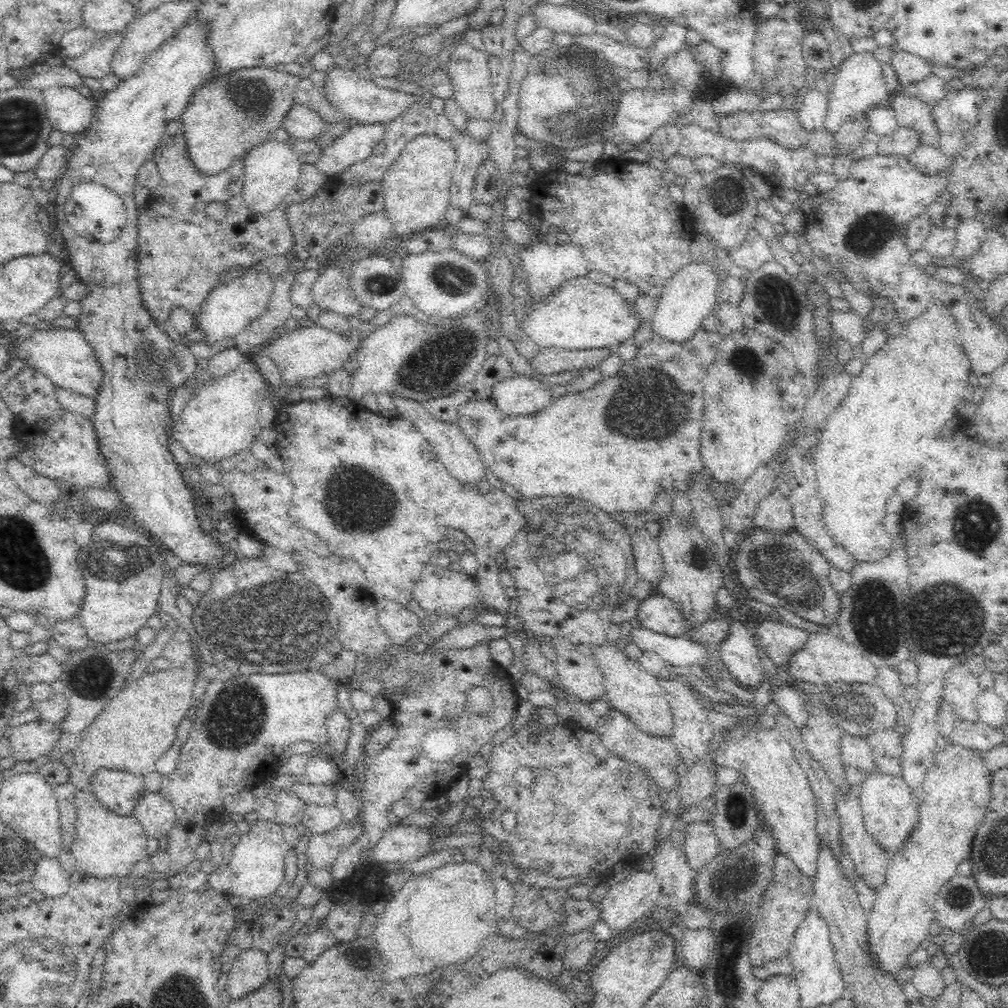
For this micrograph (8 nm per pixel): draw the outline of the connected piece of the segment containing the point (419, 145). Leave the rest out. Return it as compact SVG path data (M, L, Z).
M436 133L418 134L414 136L400 156L389 166L389 169L381 178L383 186L383 205L384 211L394 225L394 236L410 236L415 231L423 231L440 227L450 220L450 193L449 188L455 172L457 163L457 152L448 139L442 139Z

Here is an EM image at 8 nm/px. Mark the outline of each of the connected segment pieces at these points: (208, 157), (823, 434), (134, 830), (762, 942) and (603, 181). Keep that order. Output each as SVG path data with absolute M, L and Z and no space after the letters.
M269 67L243 68L208 76L193 90L186 111L178 118L183 125L186 153L194 168L204 175L218 174L276 129L282 129L282 122L296 104L294 92L298 82L298 76Z
M932 303L926 307L922 314L915 319L912 319L908 324L904 324L903 331L897 337L890 337L884 341L883 345L868 359L863 359L863 369L860 373L852 379L852 388L850 394L842 400L840 406L836 406L834 412L828 414L822 430L820 432L819 440L814 448L813 454L813 469L816 476L816 491L817 498L822 502L823 514L821 515L822 524L825 530L830 534L832 540L836 544L846 549L850 556L856 559L856 562L876 562L882 556L886 556L892 548L892 540L888 538L886 530L884 530L884 508L886 508L886 500L896 494L896 486L906 480L910 476L910 472L914 472L916 468L920 467L920 458L922 454L938 454L942 450L940 430L948 420L958 419L959 409L965 397L965 391L970 386L968 382L968 375L971 374L970 359L967 357L965 351L965 342L962 340L964 334L960 334L960 329L954 321L954 317L950 315L950 311L946 309L942 303Z
M89 788L79 789L76 796L76 821L70 852L76 860L76 867L84 873L102 878L112 876L122 879L138 860L147 860L147 832L134 815L120 816L108 810Z
M785 854L774 855L774 868L770 876L770 884L762 894L762 902L755 916L754 932L747 951L752 968L762 968L764 964L789 955L791 943L804 920L808 908L812 907L814 879L804 874L796 863Z
M600 158L593 165L596 174L591 178L562 170L542 174L534 182L534 192L530 198L533 212L540 220L564 230L571 242L582 247L590 270L607 274L612 280L624 279L637 287L638 296L658 300L666 282L682 267L693 262L690 248L695 231L692 229L690 212L672 197L662 178L662 171L651 165L622 158Z

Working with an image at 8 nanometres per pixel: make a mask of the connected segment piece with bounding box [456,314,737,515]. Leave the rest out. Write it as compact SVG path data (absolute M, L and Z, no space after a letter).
M712 314L702 321L701 328L697 332L698 334L690 340L682 342L668 341L662 337L654 336L652 339L647 340L638 350L636 358L624 363L625 368L620 374L613 377L603 377L594 386L584 389L580 393L567 392L566 395L553 398L546 408L534 414L518 414L514 416L502 412L491 399L470 399L460 407L456 425L461 430L461 433L474 444L487 471L492 472L501 482L514 488L526 499L534 500L546 496L554 498L564 494L564 496L576 496L576 498L588 500L588 502L592 502L594 506L602 508L608 514L610 512L612 512L612 515L626 512L644 514L645 512L653 511L652 502L654 502L654 498L656 498L656 494L660 490L668 490L668 492L672 490L672 492L675 492L678 489L678 491L685 492L690 481L690 476L694 476L694 478L702 476L702 479L706 478L706 480L710 480L709 484L712 484L712 495L714 495L714 499L719 501L720 508L725 507L731 499L736 498L737 490L729 489L727 486L714 482L713 478L710 478L710 472L706 472L706 468L702 466L702 460L698 456L698 448L700 448L700 422L702 422L702 410L704 408L702 398L704 396L707 367L713 363L718 354L719 342L729 331L722 325L720 319Z

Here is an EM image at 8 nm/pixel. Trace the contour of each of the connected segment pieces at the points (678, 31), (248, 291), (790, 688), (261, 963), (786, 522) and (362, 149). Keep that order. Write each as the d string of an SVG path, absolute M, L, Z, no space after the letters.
M667 20L664 21L664 36L662 40L655 42L652 48L649 48L651 61L649 64L649 71L656 71L660 62L664 58L668 58L679 52L686 45L687 26L681 21Z
M252 269L246 271L240 278L212 289L200 304L198 314L193 316L194 328L204 333L202 342L212 346L226 339L234 340L242 328L262 314L274 290L273 276L270 273L256 273Z
M794 684L771 687L768 690L770 702L774 703L784 711L790 720L797 726L802 727L806 722L808 711L802 702L802 694Z
M243 949L240 955L231 960L227 988L232 1001L240 1000L258 988L262 988L272 976L268 974L269 963L267 955L260 950Z
M774 489L758 503L753 525L774 532L786 533L794 530L794 514L787 498Z
M384 123L353 126L342 136L336 136L326 148L322 148L318 155L315 155L316 159L312 165L321 174L331 178L346 167L366 160L376 144L382 141L384 132Z

